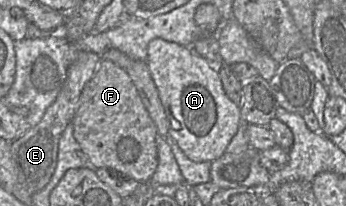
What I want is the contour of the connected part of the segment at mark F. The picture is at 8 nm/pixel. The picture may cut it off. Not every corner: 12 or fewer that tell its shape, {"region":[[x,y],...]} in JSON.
{"region":[[101,57],[74,138],[96,168],[150,182],[157,128],[130,76]]}

